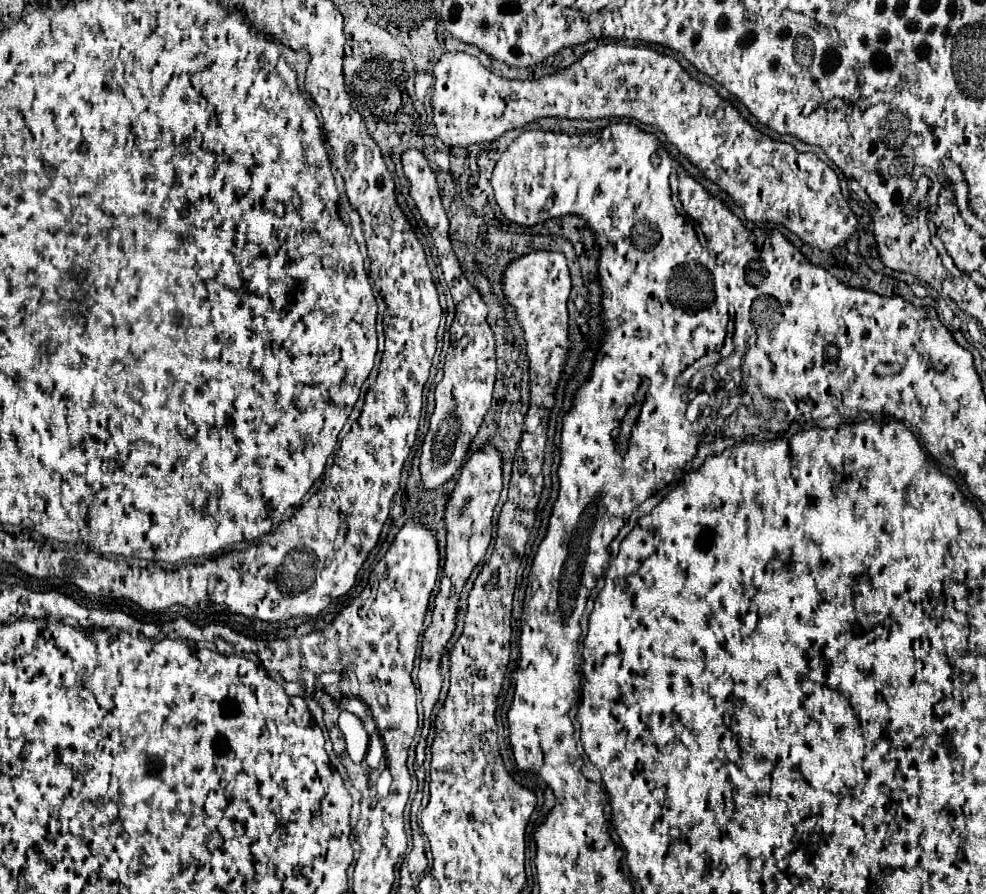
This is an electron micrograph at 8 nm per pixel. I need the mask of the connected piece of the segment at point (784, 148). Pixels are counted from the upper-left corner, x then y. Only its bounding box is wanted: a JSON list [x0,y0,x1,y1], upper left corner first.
[433,44,859,252]

